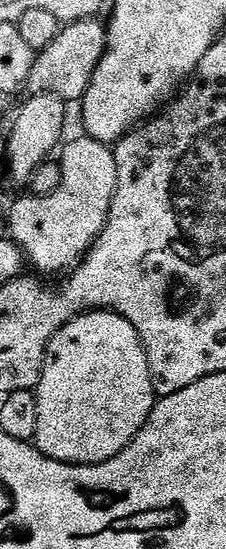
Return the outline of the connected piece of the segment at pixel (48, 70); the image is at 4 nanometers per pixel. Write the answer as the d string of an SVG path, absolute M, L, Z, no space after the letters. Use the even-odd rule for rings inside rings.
M94 17L83 18L77 22L66 23L59 35L44 50L35 55L31 73L27 76L26 85L30 89L44 94L57 94L64 100L82 99L91 86L91 77L107 47L107 28Z

